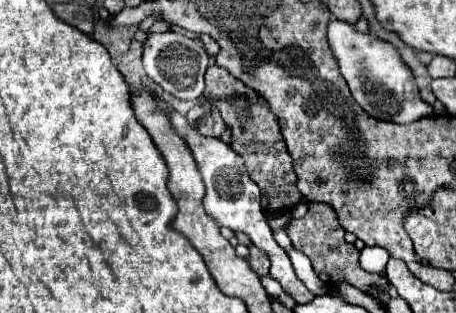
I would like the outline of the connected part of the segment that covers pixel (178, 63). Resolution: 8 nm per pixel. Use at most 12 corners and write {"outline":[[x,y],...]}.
{"outline":[[151,33],[147,75],[177,99],[199,99],[207,51],[183,33]]}

